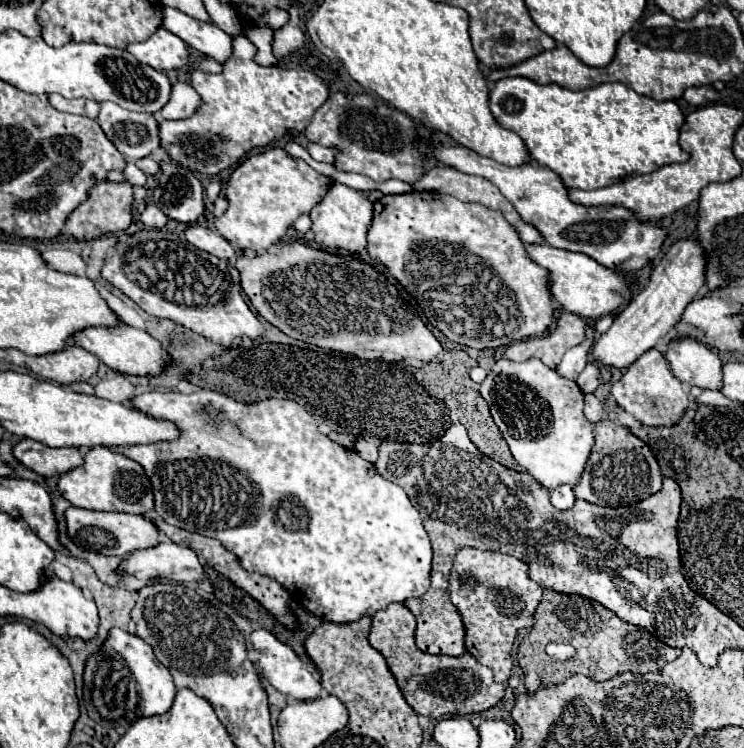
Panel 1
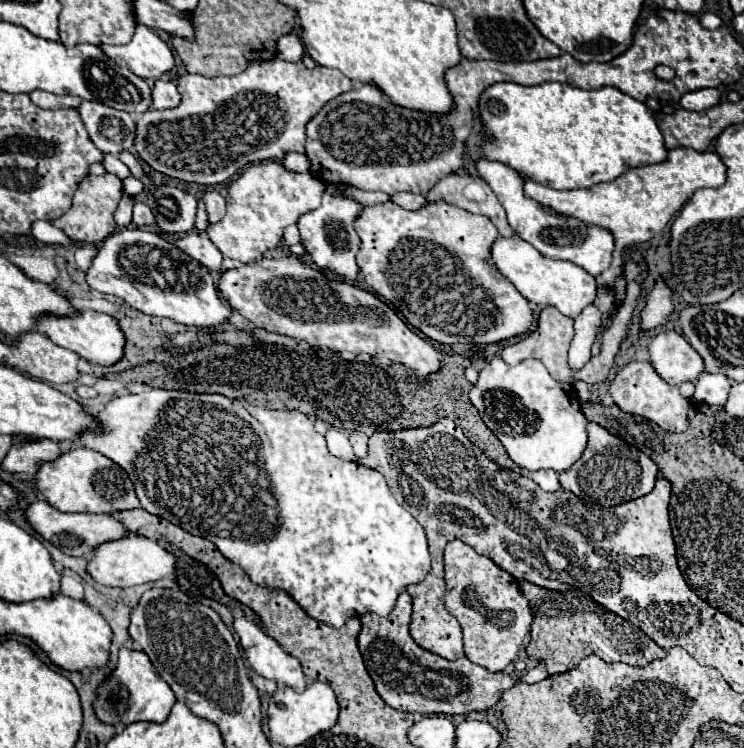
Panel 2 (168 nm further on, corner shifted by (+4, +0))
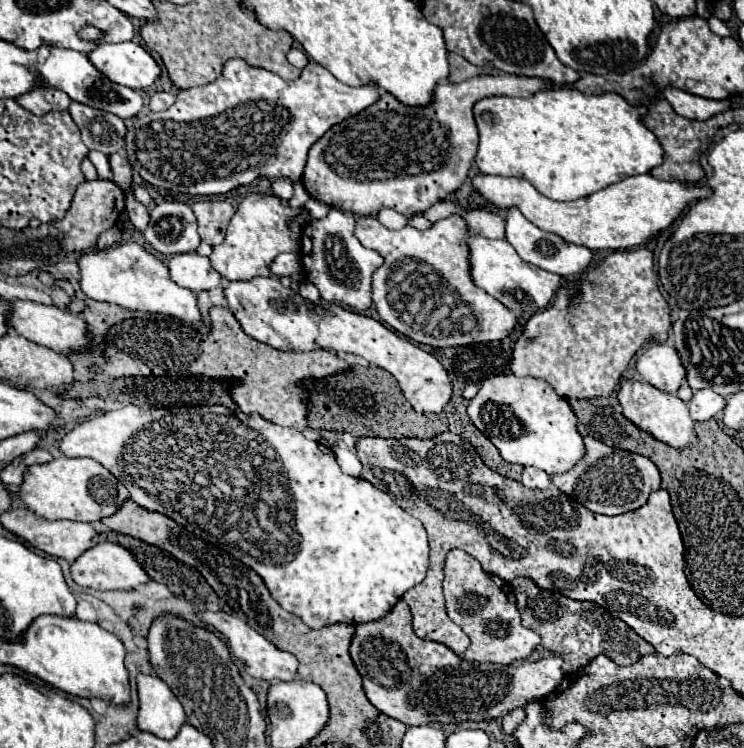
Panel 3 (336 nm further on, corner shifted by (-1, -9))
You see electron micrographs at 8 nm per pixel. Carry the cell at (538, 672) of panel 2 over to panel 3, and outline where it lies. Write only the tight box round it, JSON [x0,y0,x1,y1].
[350,600,564,726]

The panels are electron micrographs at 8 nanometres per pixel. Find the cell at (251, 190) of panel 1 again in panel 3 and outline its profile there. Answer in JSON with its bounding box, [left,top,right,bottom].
[210,194,304,282]

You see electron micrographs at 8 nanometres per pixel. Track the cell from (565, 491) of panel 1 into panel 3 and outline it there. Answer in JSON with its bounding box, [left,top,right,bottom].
[522,468,550,490]

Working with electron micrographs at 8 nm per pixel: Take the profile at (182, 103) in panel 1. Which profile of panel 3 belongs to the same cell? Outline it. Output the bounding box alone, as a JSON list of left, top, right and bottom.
[148,92,176,112]

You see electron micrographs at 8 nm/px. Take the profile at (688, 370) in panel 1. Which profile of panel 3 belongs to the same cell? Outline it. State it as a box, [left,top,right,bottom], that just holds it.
[636,344,686,392]

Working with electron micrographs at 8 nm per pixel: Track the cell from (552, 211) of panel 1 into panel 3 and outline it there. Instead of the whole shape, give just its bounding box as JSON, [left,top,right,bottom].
[506,208,594,276]

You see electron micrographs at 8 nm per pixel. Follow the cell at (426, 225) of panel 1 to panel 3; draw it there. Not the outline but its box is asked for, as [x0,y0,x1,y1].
[354,216,518,348]

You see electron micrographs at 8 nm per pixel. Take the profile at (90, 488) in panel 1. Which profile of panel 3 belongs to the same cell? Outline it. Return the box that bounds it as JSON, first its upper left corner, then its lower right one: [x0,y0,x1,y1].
[18,458,128,522]

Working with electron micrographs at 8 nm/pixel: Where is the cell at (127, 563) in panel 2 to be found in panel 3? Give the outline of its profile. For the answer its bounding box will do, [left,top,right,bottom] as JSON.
[70,540,150,590]

